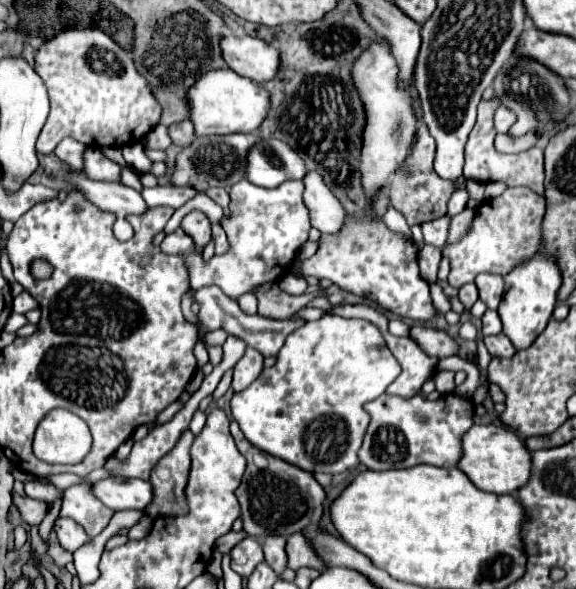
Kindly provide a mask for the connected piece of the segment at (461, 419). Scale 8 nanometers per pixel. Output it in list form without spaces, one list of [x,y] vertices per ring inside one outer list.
[[[447,393],[437,401],[415,395],[401,399],[395,395],[379,395],[365,403],[365,411],[371,415],[369,429],[359,449],[359,461],[373,471],[407,469],[419,463],[437,467],[455,467],[461,459],[461,437],[473,425],[473,403],[469,399]]]

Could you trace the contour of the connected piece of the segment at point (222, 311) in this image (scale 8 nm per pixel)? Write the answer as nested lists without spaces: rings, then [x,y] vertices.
[[[211,285],[211,287],[203,287],[199,291],[195,291],[195,299],[199,303],[199,313],[197,313],[197,331],[199,335],[207,333],[207,331],[215,331],[215,329],[223,329],[231,335],[237,335],[239,339],[245,341],[247,347],[257,349],[263,357],[271,357],[277,355],[279,349],[285,343],[285,337],[289,333],[293,333],[295,329],[299,329],[305,319],[297,319],[297,317],[289,317],[289,319],[265,319],[261,315],[245,315],[237,301],[229,299],[219,287]]]

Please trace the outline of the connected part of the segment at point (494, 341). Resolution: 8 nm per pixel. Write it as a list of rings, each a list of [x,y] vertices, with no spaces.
[[[505,333],[485,337],[485,347],[489,349],[491,355],[497,355],[497,357],[513,357],[515,355],[515,347]]]

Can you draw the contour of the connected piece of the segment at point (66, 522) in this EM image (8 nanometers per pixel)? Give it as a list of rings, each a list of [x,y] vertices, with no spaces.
[[[57,519],[55,523],[55,533],[57,533],[57,539],[59,539],[59,545],[69,551],[69,553],[75,553],[79,547],[83,547],[85,543],[91,543],[91,537],[83,531],[81,525],[77,525],[73,519]]]

